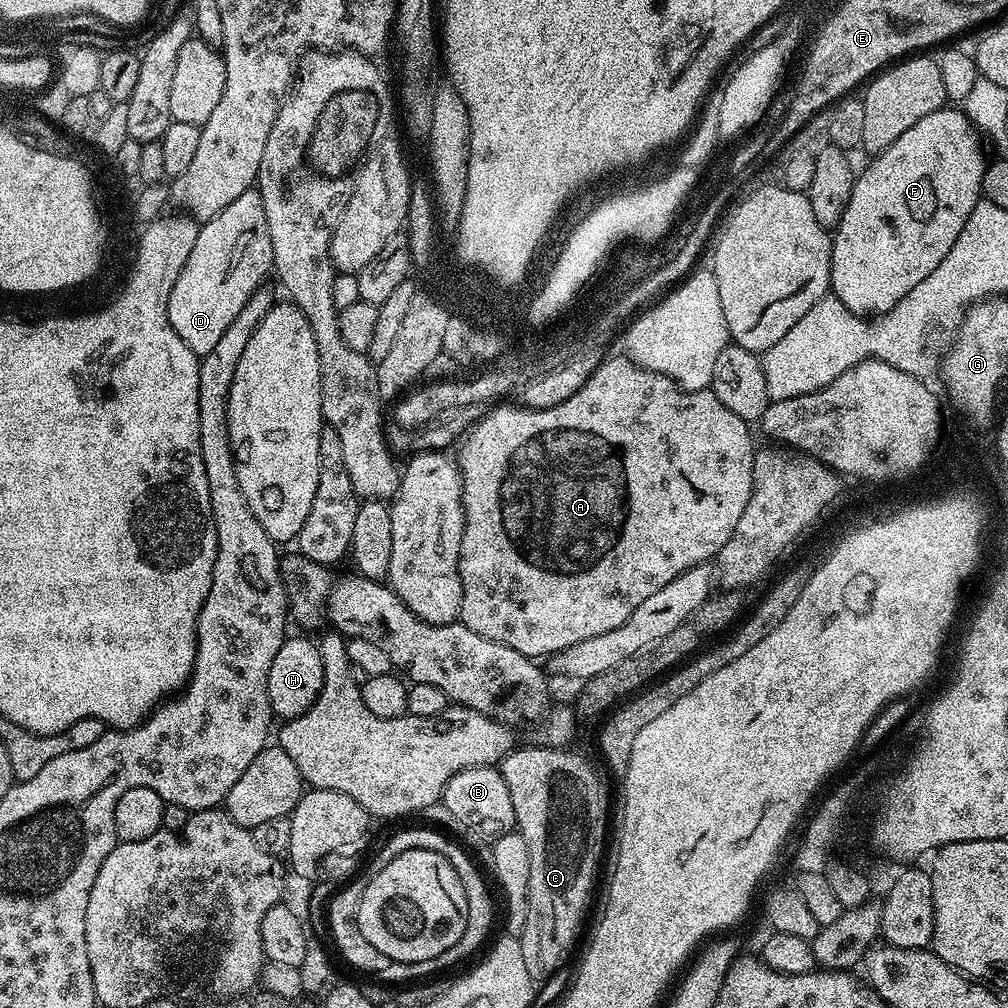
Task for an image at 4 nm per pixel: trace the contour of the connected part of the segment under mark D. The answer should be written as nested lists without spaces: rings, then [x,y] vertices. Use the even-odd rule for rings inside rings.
[[[249,190],[238,194],[226,210],[222,210],[214,218],[200,224],[200,233],[194,241],[194,250],[190,250],[190,258],[186,258],[186,266],[182,266],[182,274],[178,274],[178,282],[174,282],[174,290],[170,290],[168,317],[170,326],[174,326],[174,334],[190,346],[197,358],[210,354],[214,345],[226,334],[230,322],[238,318],[242,306],[250,302],[250,298],[265,283],[264,279],[273,271],[272,247],[270,246],[270,226],[266,226],[266,206],[262,206],[259,191]]]

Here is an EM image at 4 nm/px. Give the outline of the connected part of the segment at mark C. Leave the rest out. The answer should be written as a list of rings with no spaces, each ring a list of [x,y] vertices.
[[[520,746],[513,747],[512,751],[508,753],[507,756],[504,757],[503,760],[500,761],[498,767],[500,773],[502,774],[502,778],[506,778],[506,787],[510,790],[510,798],[514,801],[514,814],[516,815],[516,828],[524,837],[526,838],[526,847],[530,849],[530,894],[528,895],[528,913],[526,914],[526,922],[524,923],[524,928],[520,933],[518,933],[518,939],[520,941],[520,945],[522,946],[522,959],[526,962],[526,970],[530,970],[530,974],[532,975],[533,981],[540,982],[540,980],[544,980],[547,976],[552,976],[556,971],[559,970],[560,967],[563,966],[564,963],[568,960],[568,955],[572,952],[572,947],[576,944],[576,939],[580,936],[580,931],[584,928],[584,915],[588,912],[588,903],[592,900],[592,887],[596,884],[596,871],[600,868],[600,855],[604,852],[604,827],[608,824],[608,808],[610,812],[610,804],[608,806],[607,802],[604,801],[604,792],[600,789],[600,780],[596,777],[596,772],[591,768],[590,765],[587,764],[586,761],[583,760],[582,757],[579,756],[576,752],[568,752],[569,750],[565,750],[564,748],[550,748],[547,746],[539,746],[540,748],[520,748]]]

